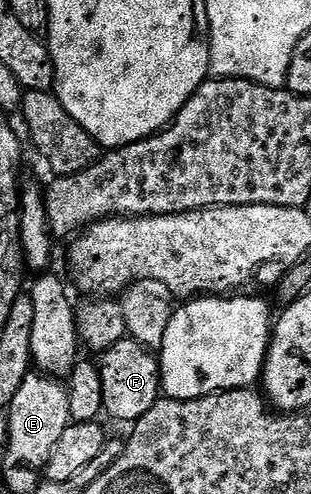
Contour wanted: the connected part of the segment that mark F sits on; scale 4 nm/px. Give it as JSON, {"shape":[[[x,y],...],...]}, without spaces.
{"shape":[[[128,339],[115,343],[115,347],[100,354],[99,368],[103,379],[106,418],[114,417],[117,421],[135,423],[143,415],[147,415],[147,411],[151,411],[157,401],[162,400],[160,360],[139,343]]]}

